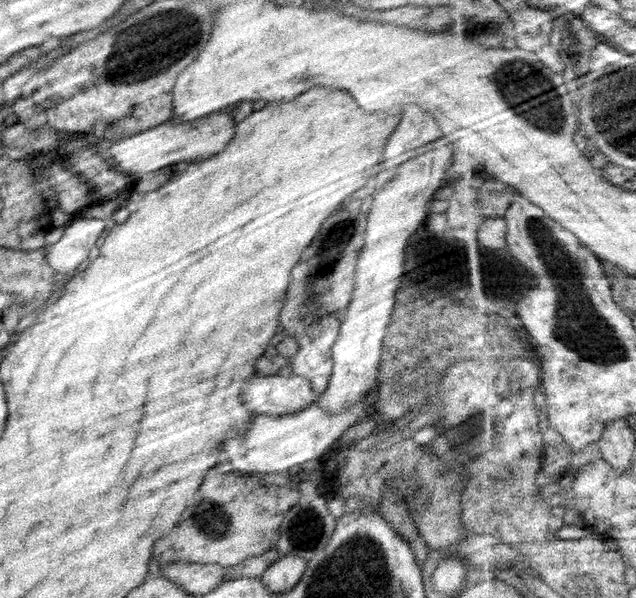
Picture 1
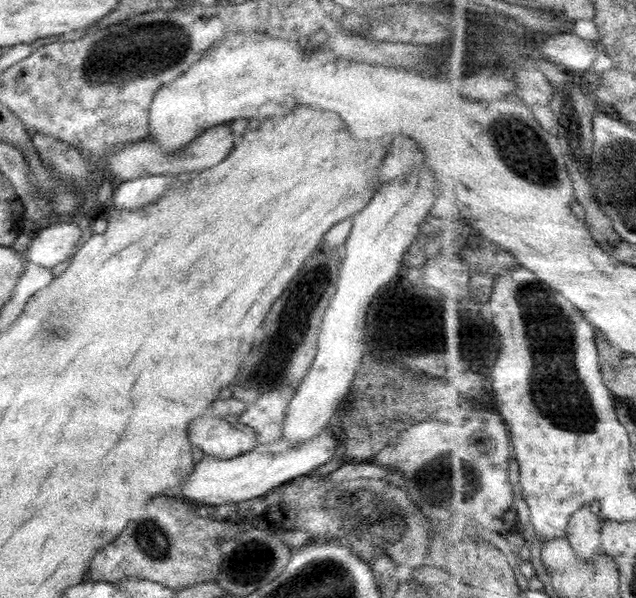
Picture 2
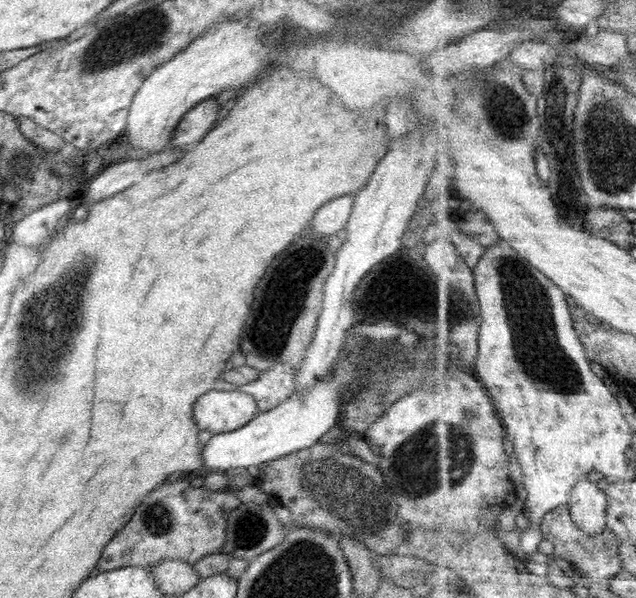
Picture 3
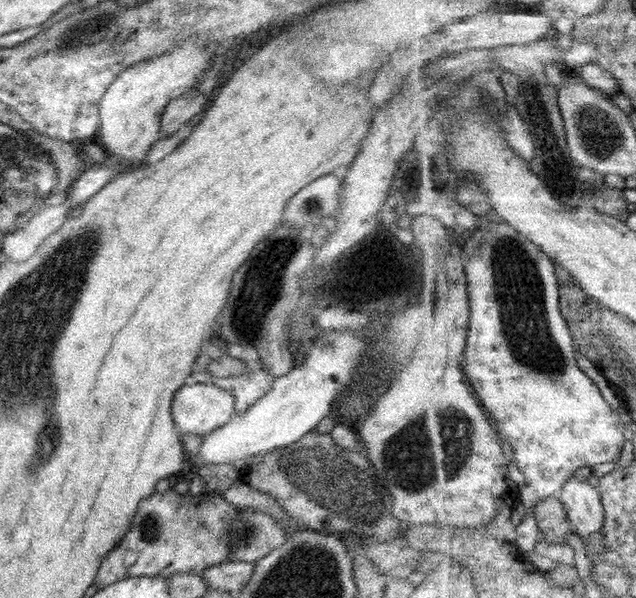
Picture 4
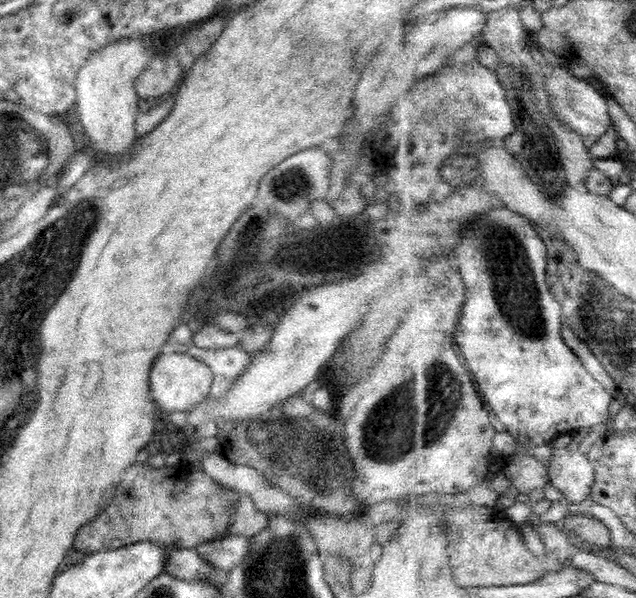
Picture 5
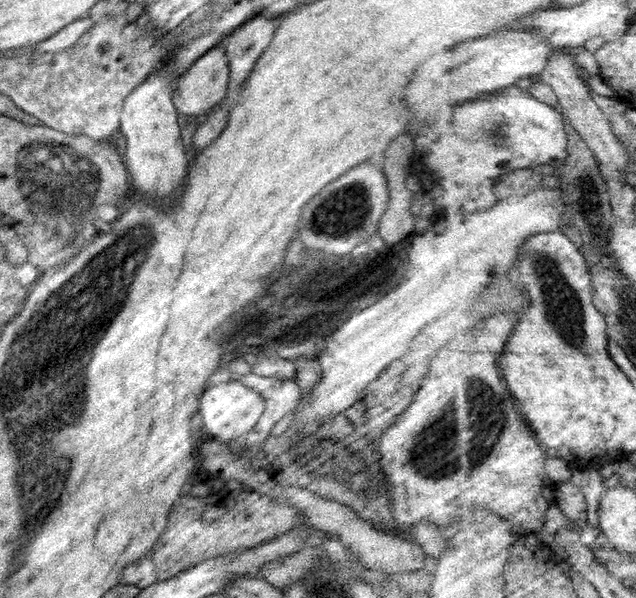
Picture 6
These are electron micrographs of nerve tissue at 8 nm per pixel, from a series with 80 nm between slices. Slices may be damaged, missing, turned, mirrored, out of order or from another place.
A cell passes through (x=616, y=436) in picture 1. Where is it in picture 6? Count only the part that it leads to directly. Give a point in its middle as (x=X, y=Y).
(x=620, y=514)

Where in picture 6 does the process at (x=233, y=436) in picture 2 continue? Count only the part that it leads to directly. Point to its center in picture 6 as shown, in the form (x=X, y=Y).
(x=229, y=412)

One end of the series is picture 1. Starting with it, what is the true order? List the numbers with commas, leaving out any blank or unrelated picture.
1, 2, 3, 4, 5, 6

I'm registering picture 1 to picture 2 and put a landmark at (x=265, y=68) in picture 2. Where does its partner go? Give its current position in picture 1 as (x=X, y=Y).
(x=273, y=43)

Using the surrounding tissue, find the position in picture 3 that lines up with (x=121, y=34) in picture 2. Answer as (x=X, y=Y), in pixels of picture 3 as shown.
(x=113, y=30)

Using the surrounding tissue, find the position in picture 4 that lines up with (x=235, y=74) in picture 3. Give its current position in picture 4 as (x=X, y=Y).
(x=212, y=75)

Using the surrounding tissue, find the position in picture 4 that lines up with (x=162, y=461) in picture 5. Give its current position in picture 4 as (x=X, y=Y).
(x=180, y=492)

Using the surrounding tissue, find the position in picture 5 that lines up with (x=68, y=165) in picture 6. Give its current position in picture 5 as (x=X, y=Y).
(x=20, y=137)

